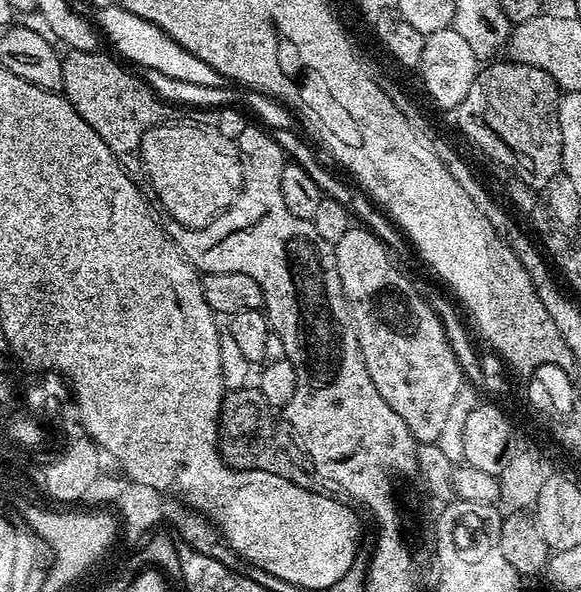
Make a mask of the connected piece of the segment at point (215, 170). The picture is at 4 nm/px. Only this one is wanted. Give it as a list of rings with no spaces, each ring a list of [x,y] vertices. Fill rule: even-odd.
[[[168,122],[152,127],[140,142],[142,170],[149,177],[153,191],[167,211],[166,216],[179,221],[188,228],[205,228],[216,215],[226,212],[243,190],[247,171],[241,157],[234,152],[219,149],[212,139],[199,127]]]

